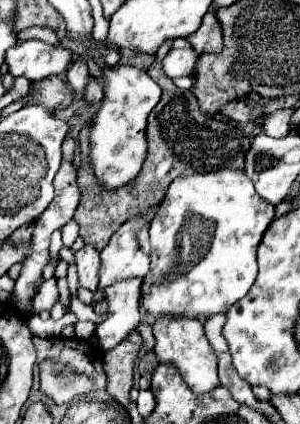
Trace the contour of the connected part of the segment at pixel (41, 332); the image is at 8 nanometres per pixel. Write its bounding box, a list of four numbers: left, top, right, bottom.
[27,311,77,338]

